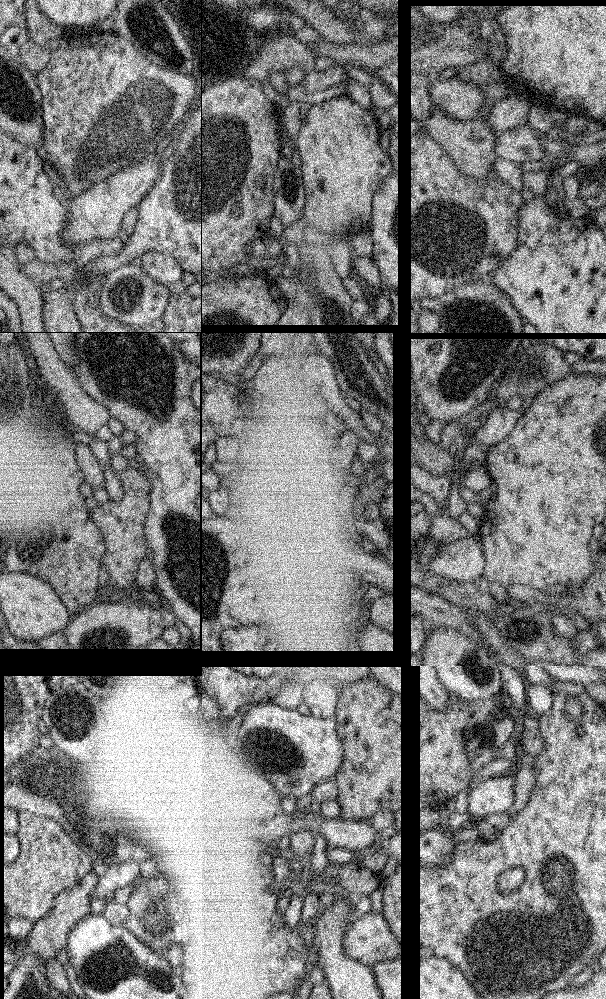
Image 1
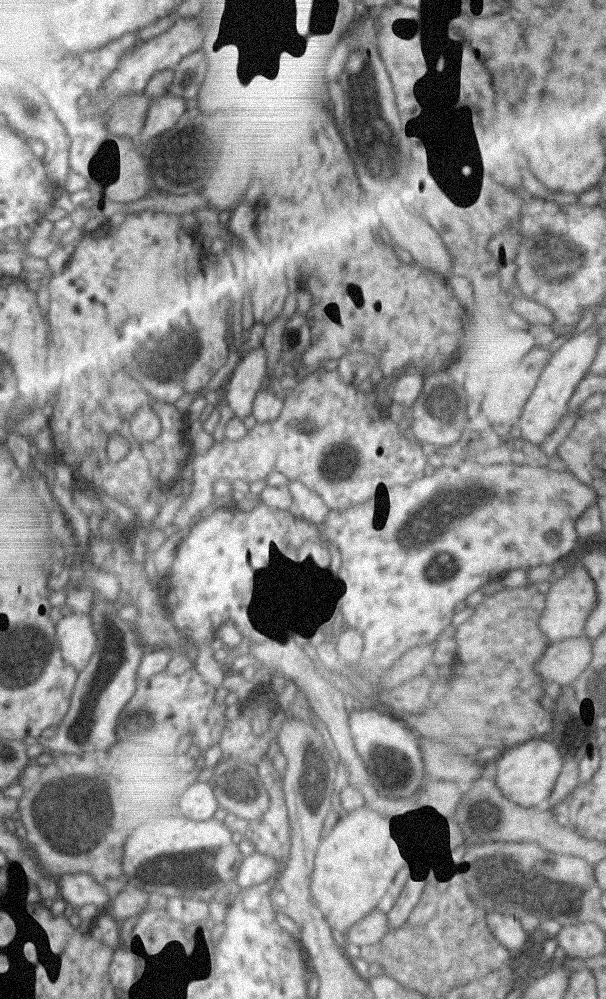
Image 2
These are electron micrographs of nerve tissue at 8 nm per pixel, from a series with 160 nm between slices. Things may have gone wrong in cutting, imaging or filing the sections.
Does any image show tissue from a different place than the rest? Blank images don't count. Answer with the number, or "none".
none

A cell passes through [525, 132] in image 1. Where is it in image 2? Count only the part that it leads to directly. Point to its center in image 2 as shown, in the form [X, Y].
[28, 110]

